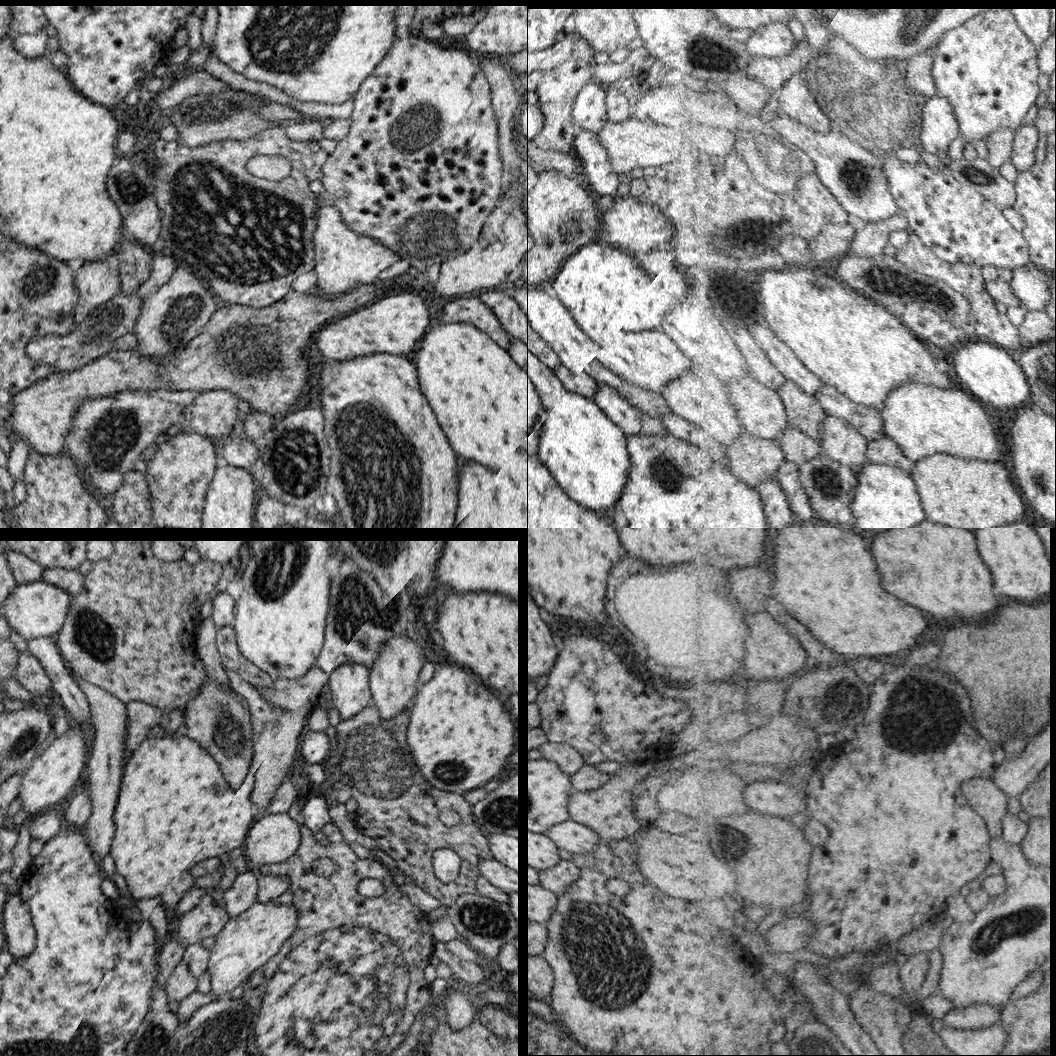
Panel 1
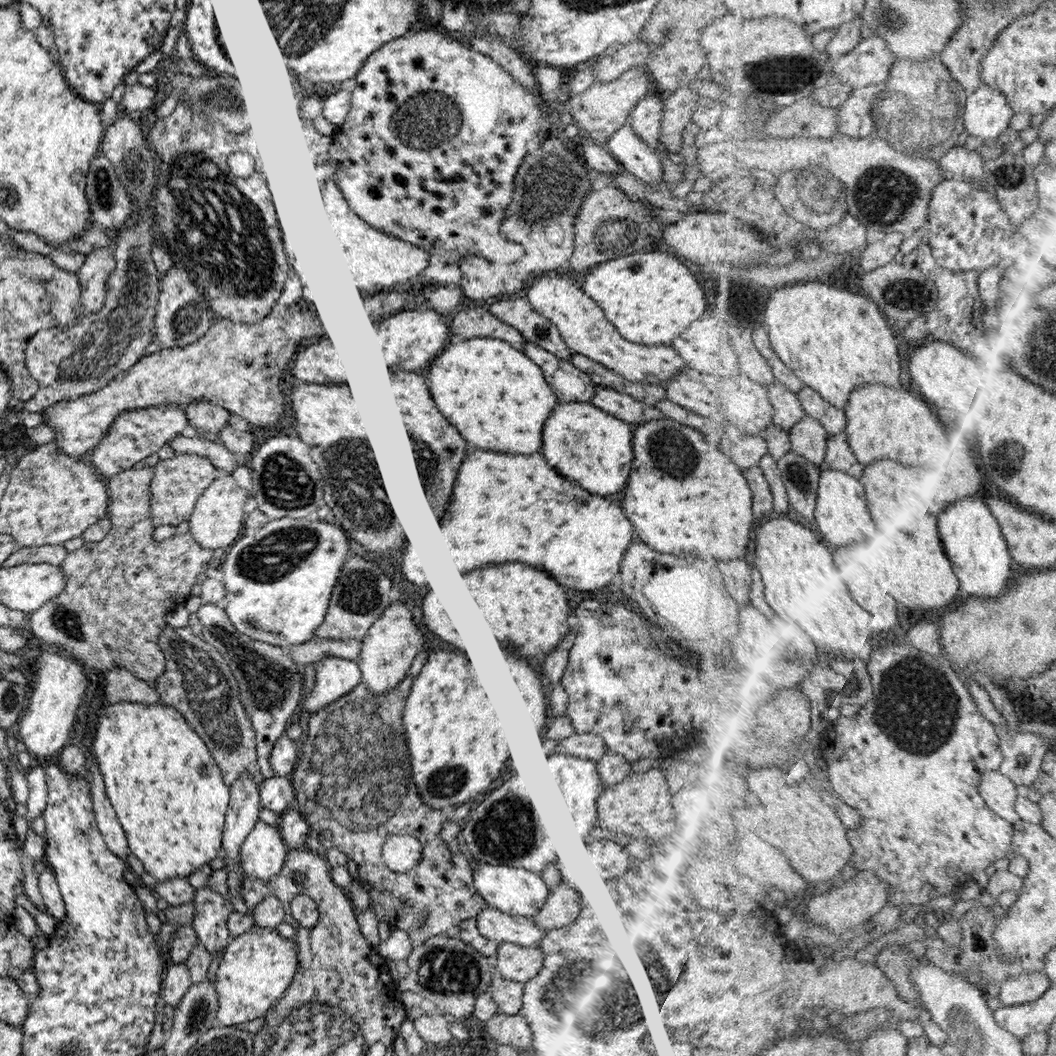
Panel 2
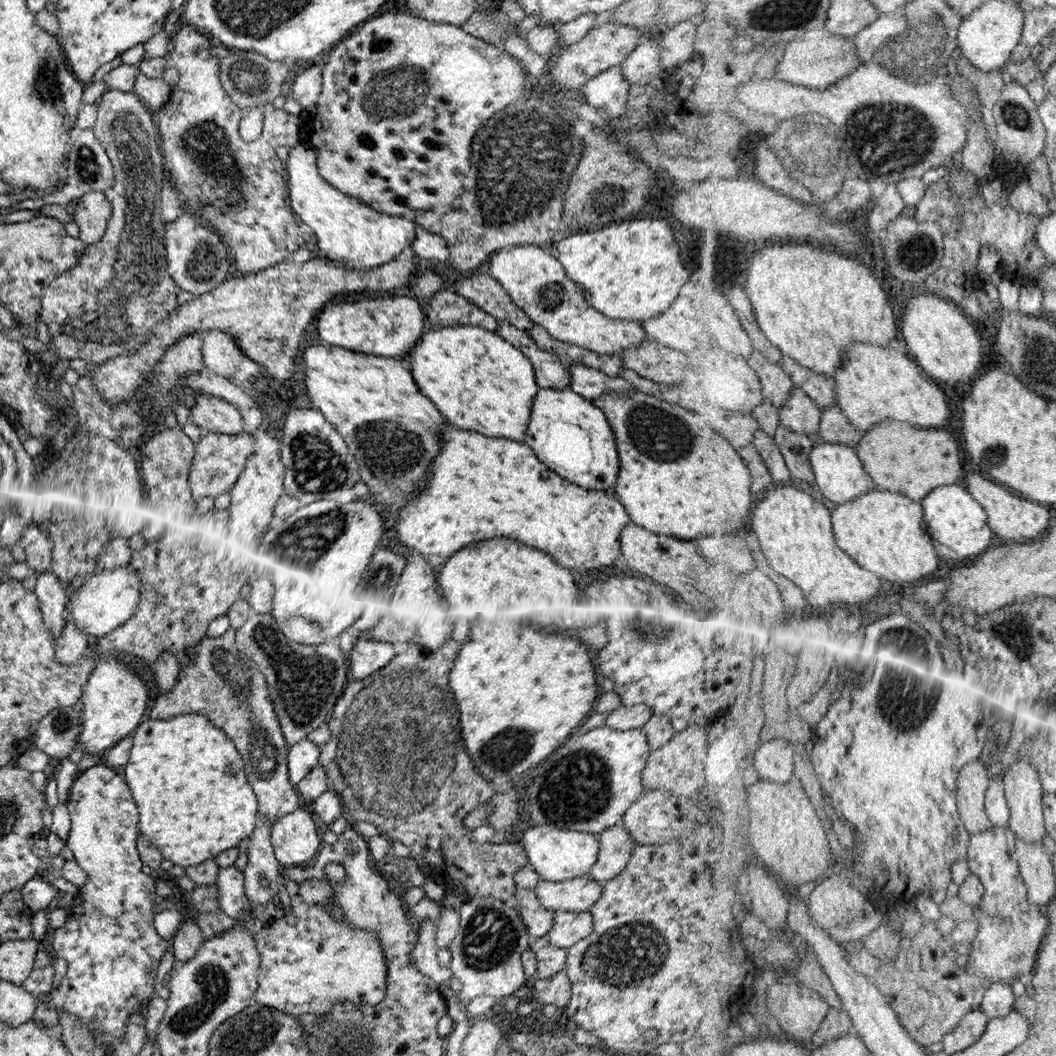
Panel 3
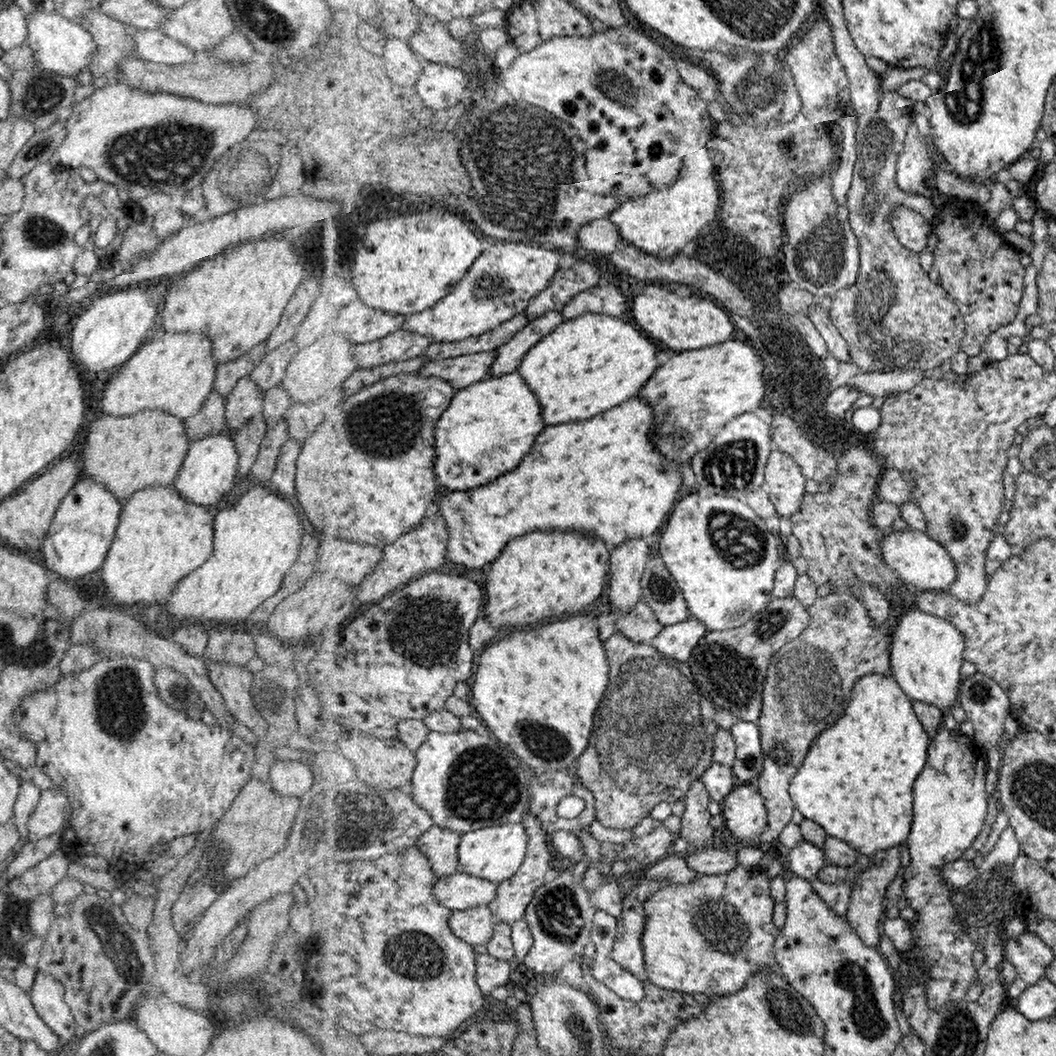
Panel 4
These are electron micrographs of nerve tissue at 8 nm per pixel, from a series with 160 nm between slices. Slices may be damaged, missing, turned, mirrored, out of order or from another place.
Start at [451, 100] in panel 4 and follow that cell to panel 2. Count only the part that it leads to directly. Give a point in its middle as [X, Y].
[632, 154]

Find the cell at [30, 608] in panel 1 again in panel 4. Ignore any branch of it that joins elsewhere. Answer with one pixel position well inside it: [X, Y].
[919, 560]

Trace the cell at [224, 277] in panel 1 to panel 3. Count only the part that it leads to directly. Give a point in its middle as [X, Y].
[236, 186]

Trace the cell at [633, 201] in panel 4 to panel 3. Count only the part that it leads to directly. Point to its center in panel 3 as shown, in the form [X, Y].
[349, 232]

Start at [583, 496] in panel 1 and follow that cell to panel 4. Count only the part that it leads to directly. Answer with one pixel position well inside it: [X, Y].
[486, 428]

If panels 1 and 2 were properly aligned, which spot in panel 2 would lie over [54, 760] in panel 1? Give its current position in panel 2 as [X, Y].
[29, 730]

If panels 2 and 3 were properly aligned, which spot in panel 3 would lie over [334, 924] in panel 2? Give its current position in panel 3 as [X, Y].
[371, 918]

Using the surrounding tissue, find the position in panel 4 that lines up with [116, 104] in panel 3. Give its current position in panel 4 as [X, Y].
[889, 123]

